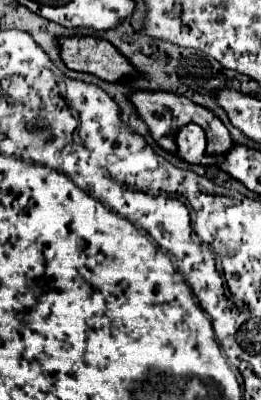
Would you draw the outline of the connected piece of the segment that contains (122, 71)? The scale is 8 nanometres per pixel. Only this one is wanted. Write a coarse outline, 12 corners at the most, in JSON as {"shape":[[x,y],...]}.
{"shape":[[65,37],[63,63],[103,81],[137,79],[133,65],[97,37]]}

